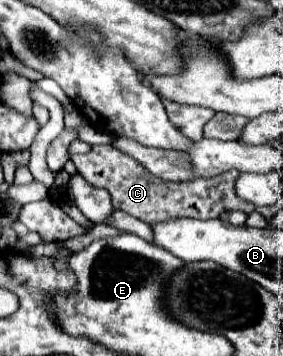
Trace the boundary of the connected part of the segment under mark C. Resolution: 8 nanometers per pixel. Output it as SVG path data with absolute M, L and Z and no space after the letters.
M112 144L92 146L86 154L72 156L76 170L94 186L106 188L111 195L112 206L116 210L122 210L142 222L156 224L170 218L198 218L198 220L210 220L218 218L222 212L226 212L226 196L228 196L228 210L242 210L250 214L256 206L238 198L234 192L234 182L240 172L230 170L214 178L198 178L192 182L166 182L162 178L152 176L146 168L140 168L132 156L128 156Z

